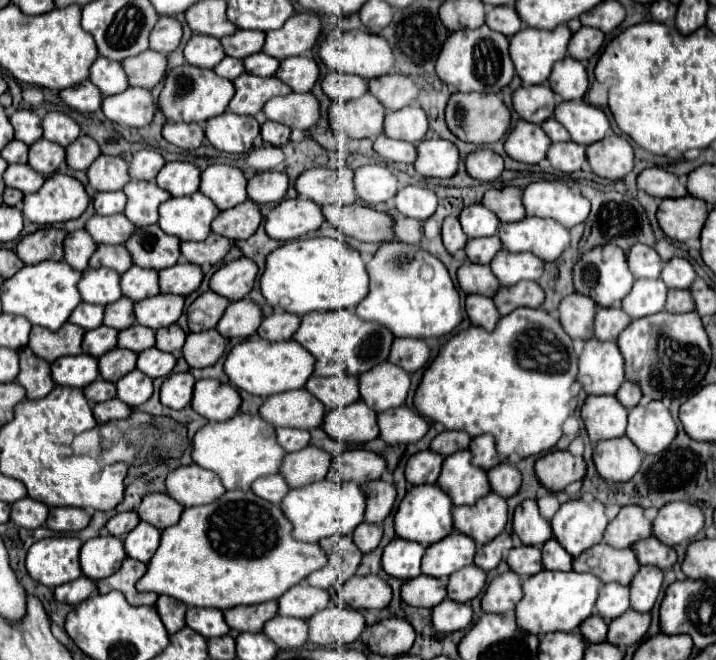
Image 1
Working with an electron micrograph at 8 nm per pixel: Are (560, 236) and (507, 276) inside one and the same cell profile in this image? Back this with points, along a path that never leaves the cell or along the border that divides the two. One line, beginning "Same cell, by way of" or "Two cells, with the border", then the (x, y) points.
Two cells, with the border (503, 249), (509, 250), (513, 253), (531, 252), (532, 254), (535, 254), (538, 258), (540, 258), (540, 260), (543, 260), (545, 263)

